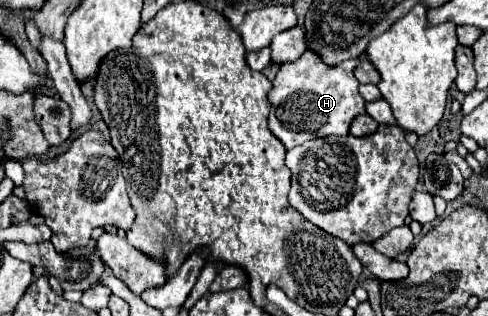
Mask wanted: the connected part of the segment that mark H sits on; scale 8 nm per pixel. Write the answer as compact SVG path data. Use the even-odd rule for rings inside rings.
M306 51L296 63L286 63L278 69L274 81L272 81L272 91L268 93L270 101L270 117L268 117L268 127L276 139L282 141L286 149L292 149L304 141L316 139L316 137L328 137L328 135L346 135L350 129L350 123L356 115L364 113L364 99L358 93L358 81L354 77L354 67L366 59L364 55L358 59L348 59L336 67L328 67L320 61L320 57L312 51Z

